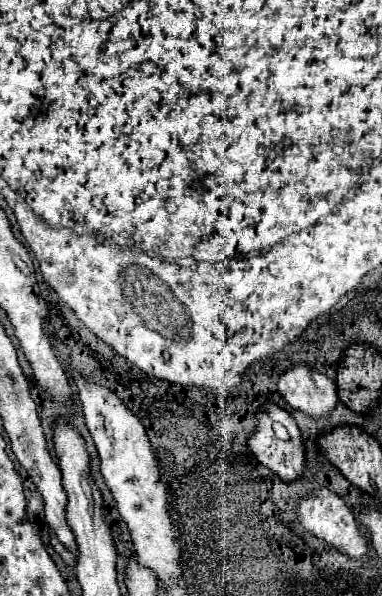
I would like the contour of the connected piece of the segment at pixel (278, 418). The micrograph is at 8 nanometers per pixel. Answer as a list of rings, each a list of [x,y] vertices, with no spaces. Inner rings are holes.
[[[266,403],[266,405],[262,407],[262,411],[256,415],[256,419],[258,419],[258,429],[256,429],[256,433],[248,439],[248,447],[252,449],[252,453],[256,455],[256,459],[258,459],[264,467],[268,467],[272,473],[276,473],[284,483],[290,483],[290,481],[300,479],[302,473],[304,473],[304,463],[306,463],[306,461],[304,461],[304,441],[302,441],[302,435],[300,435],[300,431],[298,431],[294,419],[290,417],[290,413],[284,411],[284,409],[280,409],[280,407],[276,407],[274,403]],[[276,423],[284,425],[284,429],[288,431],[290,439],[280,439],[280,437],[274,433],[274,425],[276,425]]]

